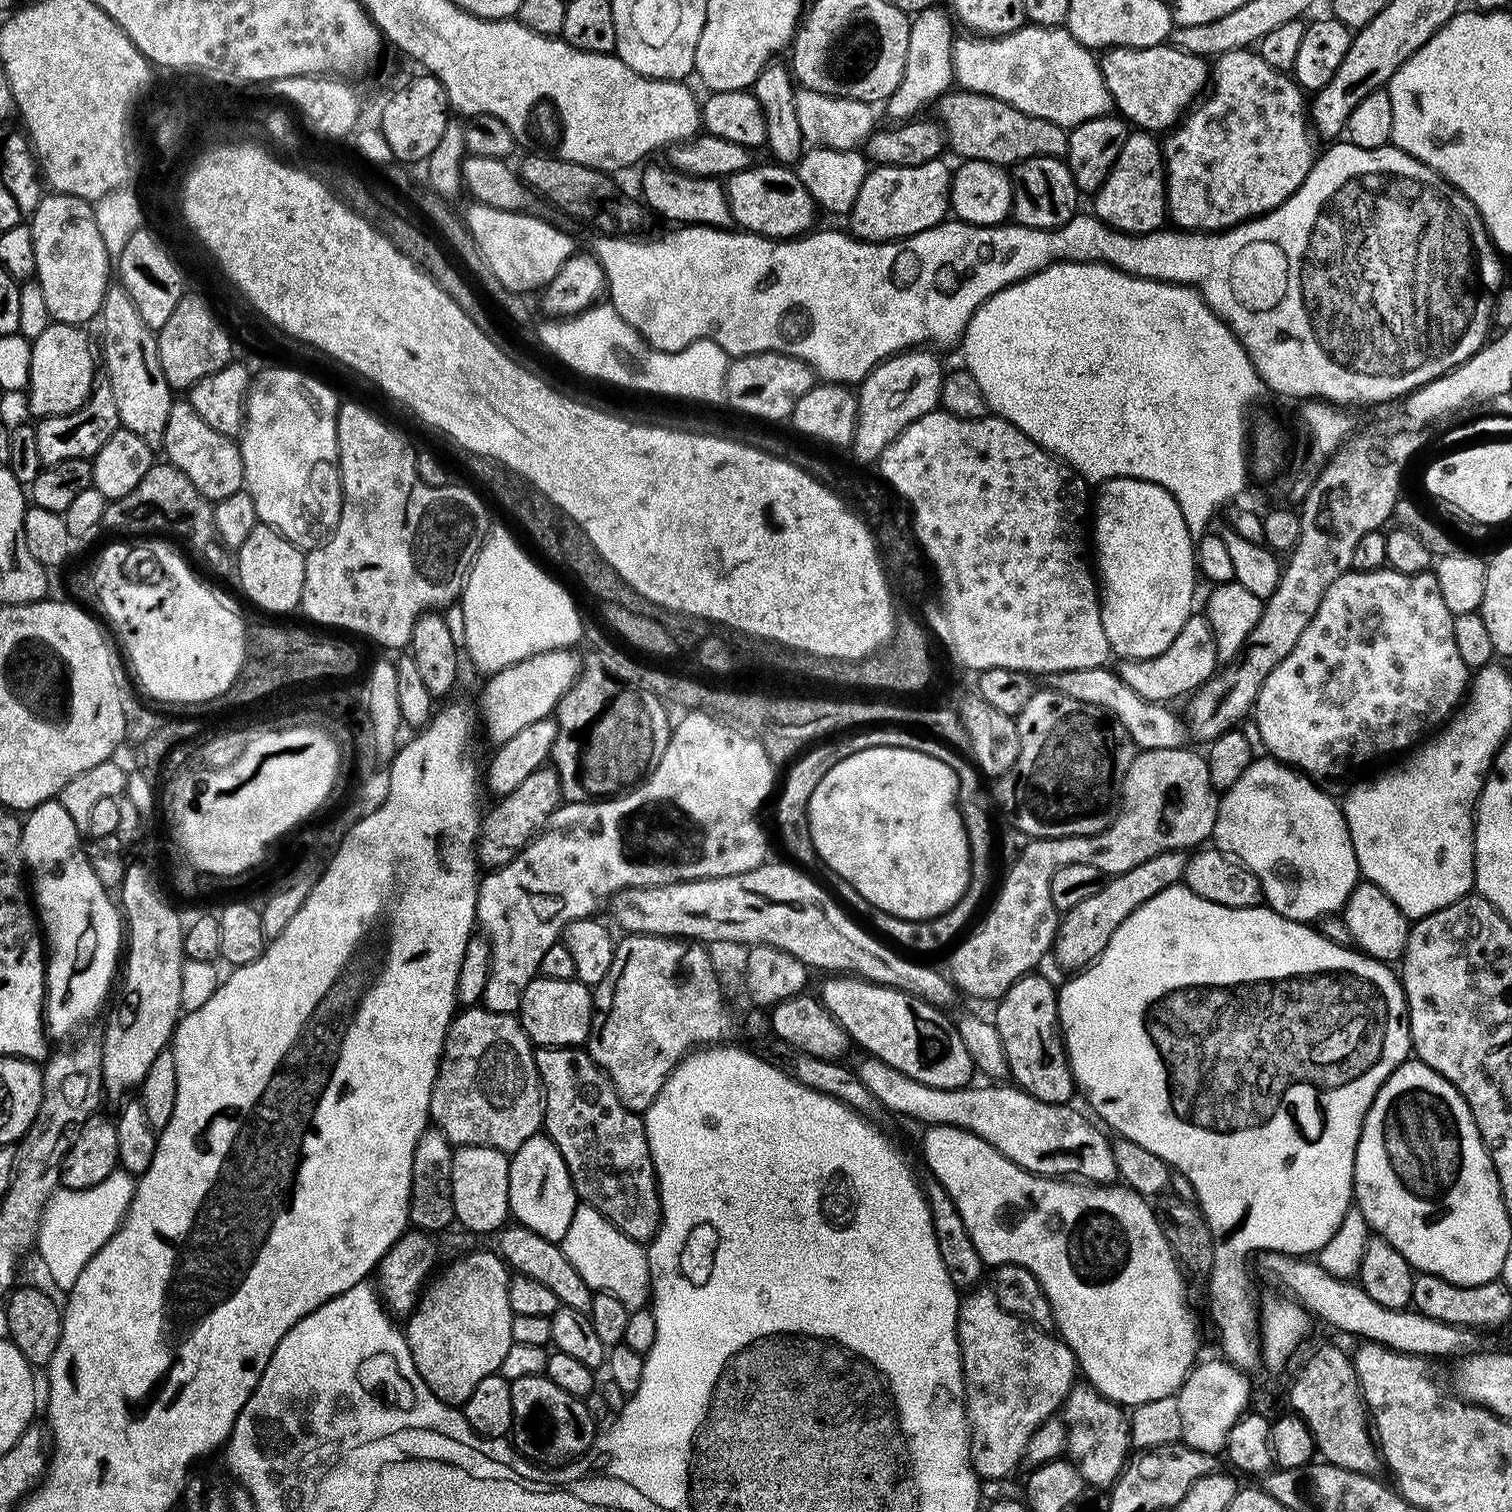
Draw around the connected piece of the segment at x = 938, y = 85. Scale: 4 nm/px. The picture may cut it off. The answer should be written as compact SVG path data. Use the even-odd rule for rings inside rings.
M943 7L927 8L911 17L910 47L906 50L906 70L898 90L887 100L886 108L896 122L907 122L920 112L928 103L939 99L953 87L952 45L954 43L953 17L942 10ZM933 99L933 100L932 100ZM932 100L932 101L931 101Z

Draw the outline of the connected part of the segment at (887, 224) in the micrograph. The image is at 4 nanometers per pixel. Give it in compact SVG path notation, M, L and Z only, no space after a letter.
M938 159L922 166L873 167L854 198L852 211L846 216L851 235L867 244L886 244L943 224L950 212L952 191L952 172L944 163Z

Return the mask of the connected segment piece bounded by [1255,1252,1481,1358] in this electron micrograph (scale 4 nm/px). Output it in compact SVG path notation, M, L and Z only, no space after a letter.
M1262 1252L1255 1257L1260 1272L1266 1279L1270 1280L1276 1287L1286 1293L1297 1304L1301 1304L1317 1321L1325 1320L1332 1328L1340 1332L1349 1332L1352 1336L1360 1336L1365 1341L1374 1344L1385 1344L1396 1352L1405 1352L1411 1356L1442 1356L1452 1352L1459 1354L1471 1354L1481 1347L1481 1333L1474 1328L1459 1328L1450 1326L1446 1322L1438 1322L1434 1318L1426 1318L1426 1314L1415 1310L1390 1310L1386 1306L1378 1306L1366 1290L1360 1288L1359 1283L1351 1282L1349 1279L1340 1279L1327 1273L1315 1259L1303 1256L1288 1256L1284 1252Z

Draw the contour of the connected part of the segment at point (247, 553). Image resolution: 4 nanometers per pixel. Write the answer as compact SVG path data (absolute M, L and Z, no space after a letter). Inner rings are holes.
M257 523L254 530L250 530L250 538L242 542L242 546L234 556L234 572L240 579L240 588L260 608L268 612L296 612L300 607L300 595L302 594L302 582L304 581L304 557L305 553L295 548L281 532L271 528L268 524Z

